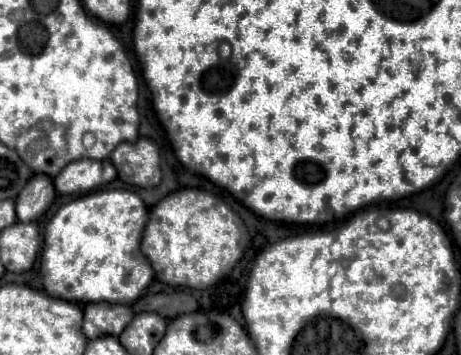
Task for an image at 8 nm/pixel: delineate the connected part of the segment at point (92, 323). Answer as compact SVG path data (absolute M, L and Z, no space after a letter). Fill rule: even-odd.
M86 304L84 306L84 334L88 338L98 336L118 336L134 318L134 312L130 306L124 304Z

